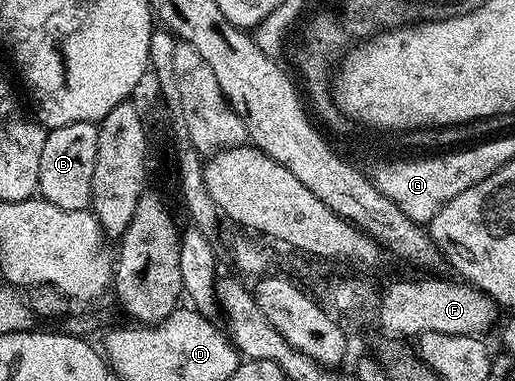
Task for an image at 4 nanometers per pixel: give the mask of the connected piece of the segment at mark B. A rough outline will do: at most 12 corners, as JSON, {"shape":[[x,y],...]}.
{"shape":[[98,124],[47,131],[38,192],[87,210]]}

